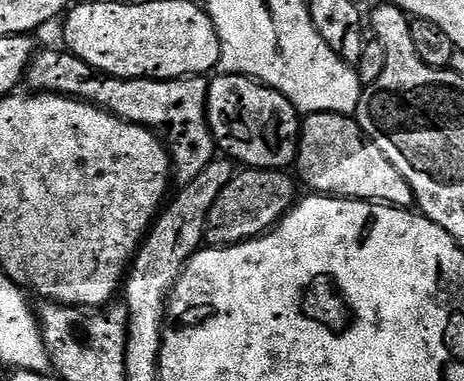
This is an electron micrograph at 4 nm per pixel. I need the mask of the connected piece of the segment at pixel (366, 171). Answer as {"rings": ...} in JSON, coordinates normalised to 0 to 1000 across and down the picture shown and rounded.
{"rings":[[[744,299],[659,302],[644,336],[644,404],[636,412],[634,433],[644,436],[642,475],[651,486],[655,478],[666,493],[664,501],[681,509],[707,520],[761,520],[767,530],[806,530],[862,546],[894,541],[894,507],[890,493],[881,493],[873,462],[864,462],[864,451],[856,451],[856,441],[838,430],[821,388],[793,375],[791,354],[763,307]]]}

